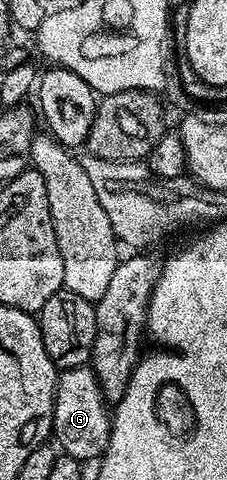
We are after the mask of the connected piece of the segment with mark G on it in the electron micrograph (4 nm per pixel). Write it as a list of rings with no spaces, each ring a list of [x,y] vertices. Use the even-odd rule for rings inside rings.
[[[92,367],[63,369],[56,378],[56,397],[52,415],[52,436],[59,451],[81,462],[99,460],[108,448],[111,433],[110,408]]]

